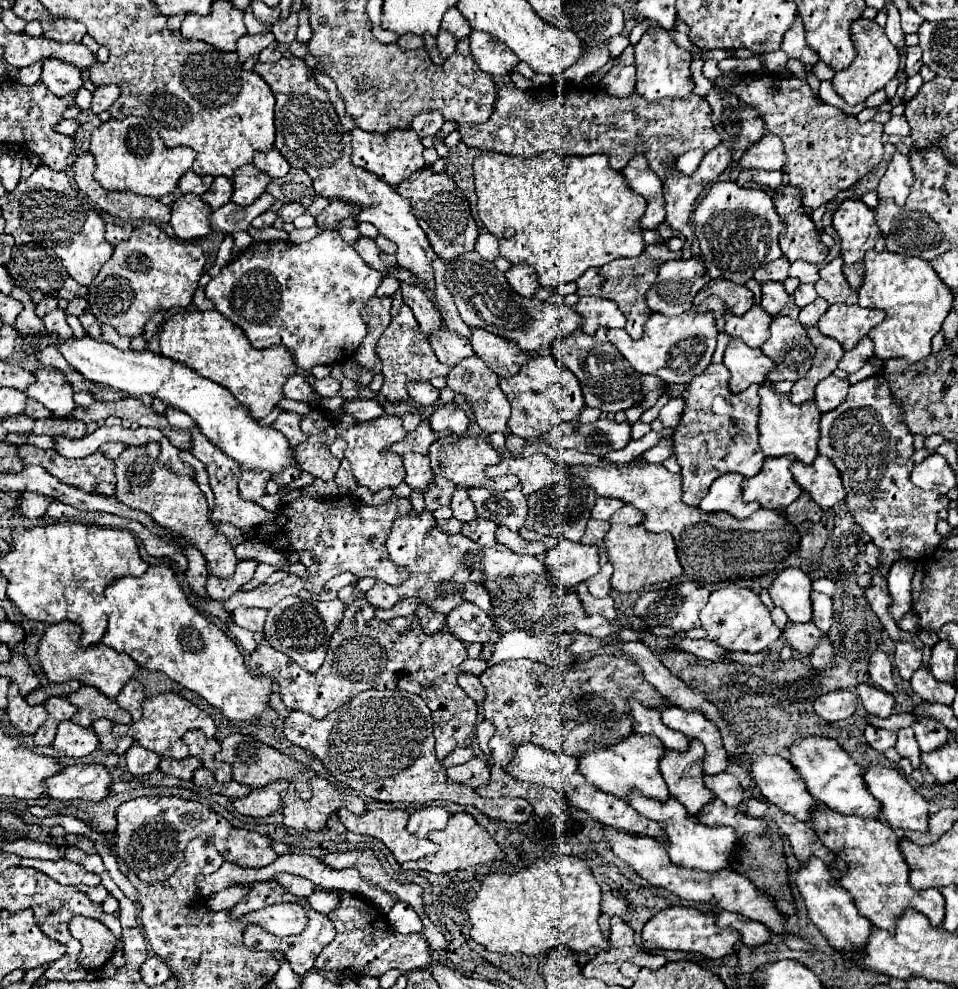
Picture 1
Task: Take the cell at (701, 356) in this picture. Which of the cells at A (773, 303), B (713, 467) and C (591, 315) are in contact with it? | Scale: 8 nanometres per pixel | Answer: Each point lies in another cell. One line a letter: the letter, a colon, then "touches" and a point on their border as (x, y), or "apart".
A: apart
B: touches (697, 375)
C: touches (615, 327)

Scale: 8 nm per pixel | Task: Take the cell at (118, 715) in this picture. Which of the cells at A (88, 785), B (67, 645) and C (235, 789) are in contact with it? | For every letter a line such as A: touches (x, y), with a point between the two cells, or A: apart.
A: apart
B: touches (99, 690)
C: apart

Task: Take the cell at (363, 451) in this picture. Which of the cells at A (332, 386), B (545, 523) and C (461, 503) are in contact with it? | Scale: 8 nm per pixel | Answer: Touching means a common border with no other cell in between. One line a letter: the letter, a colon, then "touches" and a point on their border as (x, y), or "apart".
A: apart
B: apart
C: apart

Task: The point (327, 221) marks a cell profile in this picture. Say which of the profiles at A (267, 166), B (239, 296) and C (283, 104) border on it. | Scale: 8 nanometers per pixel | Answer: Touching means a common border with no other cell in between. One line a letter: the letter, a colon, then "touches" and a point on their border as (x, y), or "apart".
A: apart
B: touches (330, 230)
C: touches (351, 202)

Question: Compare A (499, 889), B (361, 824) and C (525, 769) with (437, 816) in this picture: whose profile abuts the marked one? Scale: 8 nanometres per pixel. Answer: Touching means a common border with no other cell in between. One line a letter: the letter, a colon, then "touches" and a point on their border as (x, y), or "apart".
A: apart
B: touches (410, 832)
C: apart

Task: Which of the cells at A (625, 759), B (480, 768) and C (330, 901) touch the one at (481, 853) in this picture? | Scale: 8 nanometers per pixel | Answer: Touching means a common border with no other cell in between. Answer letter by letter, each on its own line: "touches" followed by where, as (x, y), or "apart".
A: apart
B: apart
C: apart

